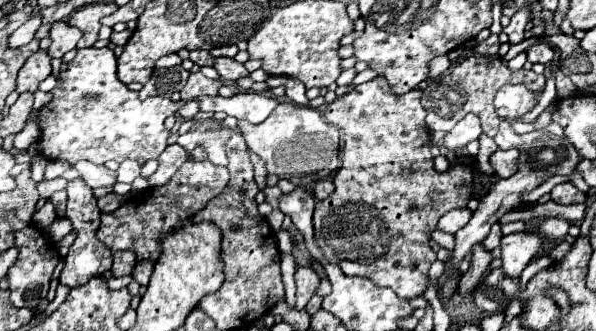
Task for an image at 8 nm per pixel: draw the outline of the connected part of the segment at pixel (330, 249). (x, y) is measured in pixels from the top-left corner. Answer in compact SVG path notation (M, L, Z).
M372 79L354 87L344 97L338 97L324 111L326 121L342 131L344 147L342 167L334 175L334 193L324 201L316 201L314 237L326 261L338 263L346 275L372 279L380 287L390 287L398 297L412 299L424 293L428 269L436 261L436 253L428 245L430 233L444 213L466 207L472 189L472 173L462 165L452 165L446 173L434 171L430 133L424 123L426 109L420 103L422 91L414 89L402 97L394 97L388 87L386 79Z

